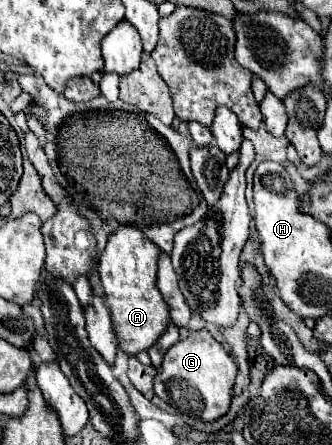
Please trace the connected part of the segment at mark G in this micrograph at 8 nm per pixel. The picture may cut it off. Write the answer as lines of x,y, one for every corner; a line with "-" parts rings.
202,328
188,332
176,346
168,350
168,354
164,354
164,362
154,378
154,392
186,416
216,420
228,412
230,390
234,386
236,372
238,366
226,348
216,342
206,328

